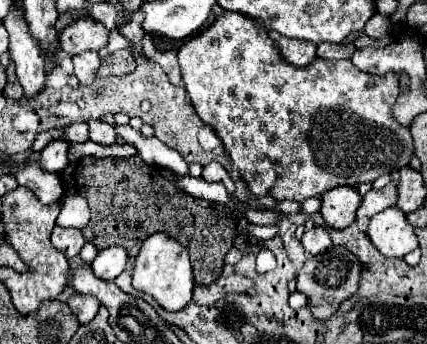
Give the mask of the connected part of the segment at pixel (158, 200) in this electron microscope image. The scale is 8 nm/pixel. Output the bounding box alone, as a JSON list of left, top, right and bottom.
[74,156,234,284]

